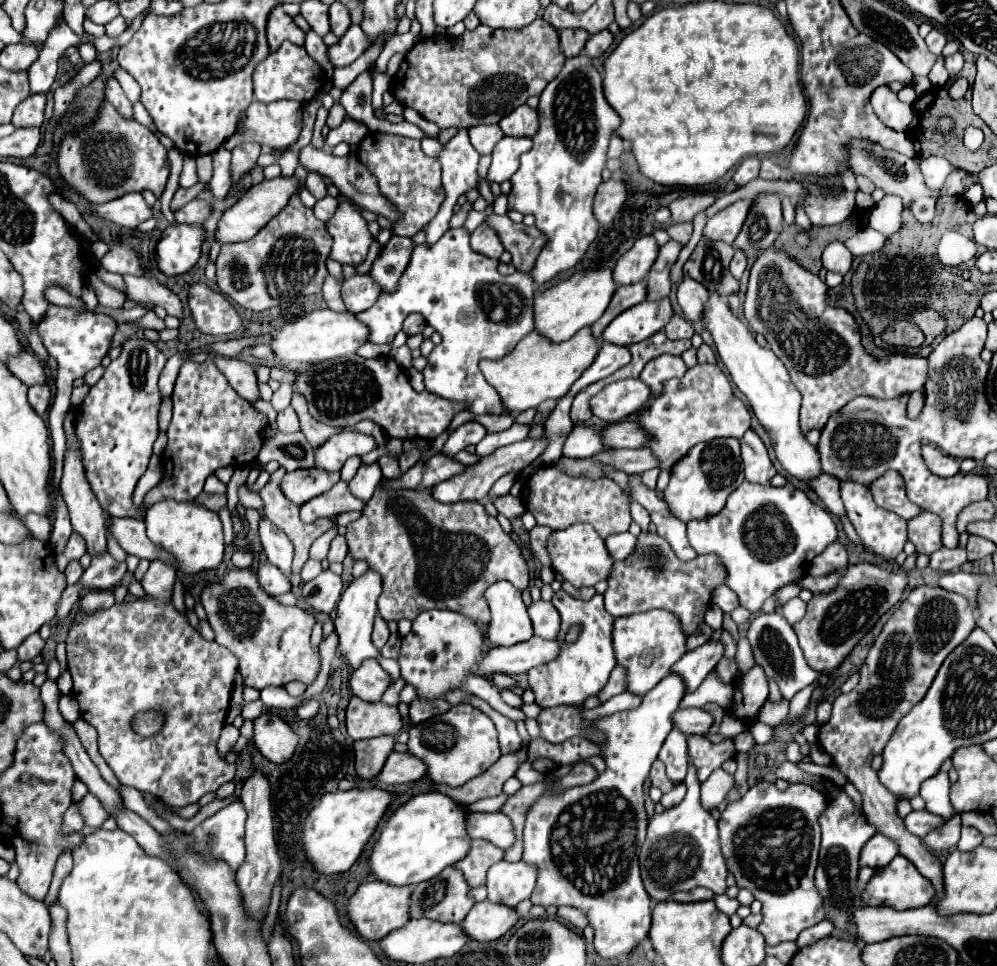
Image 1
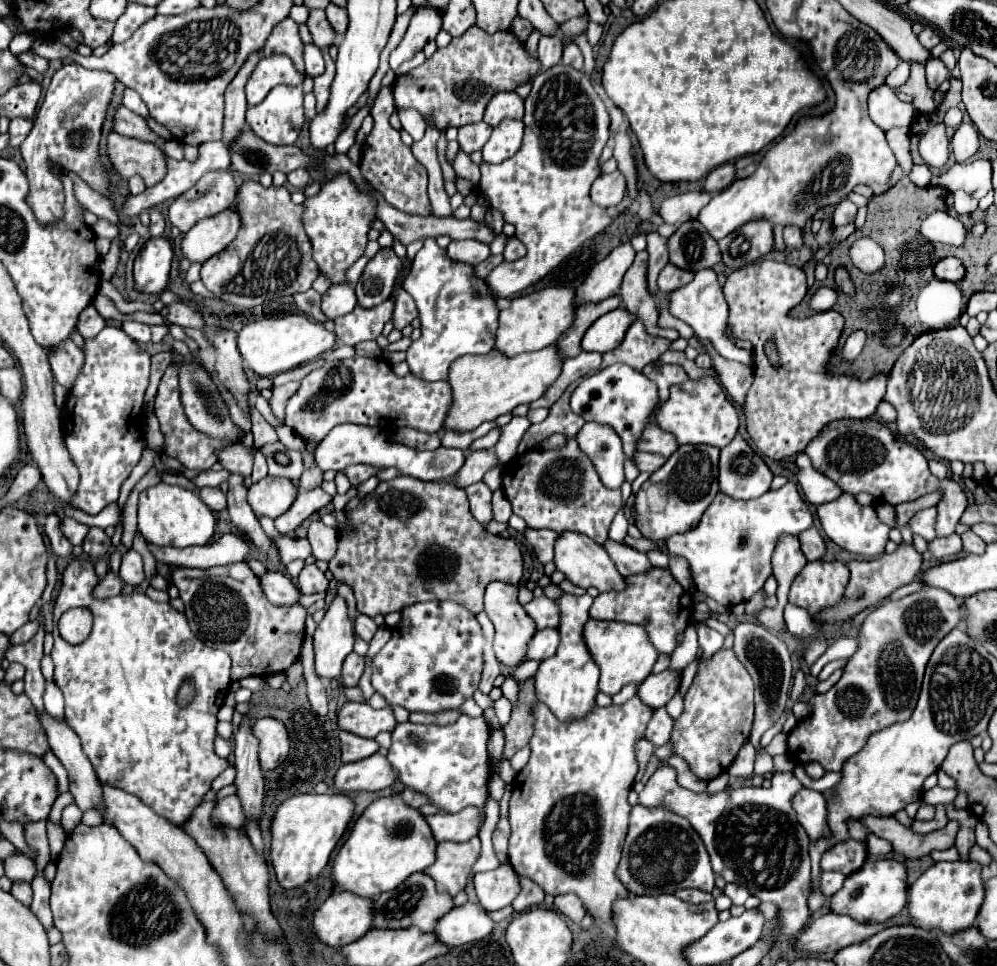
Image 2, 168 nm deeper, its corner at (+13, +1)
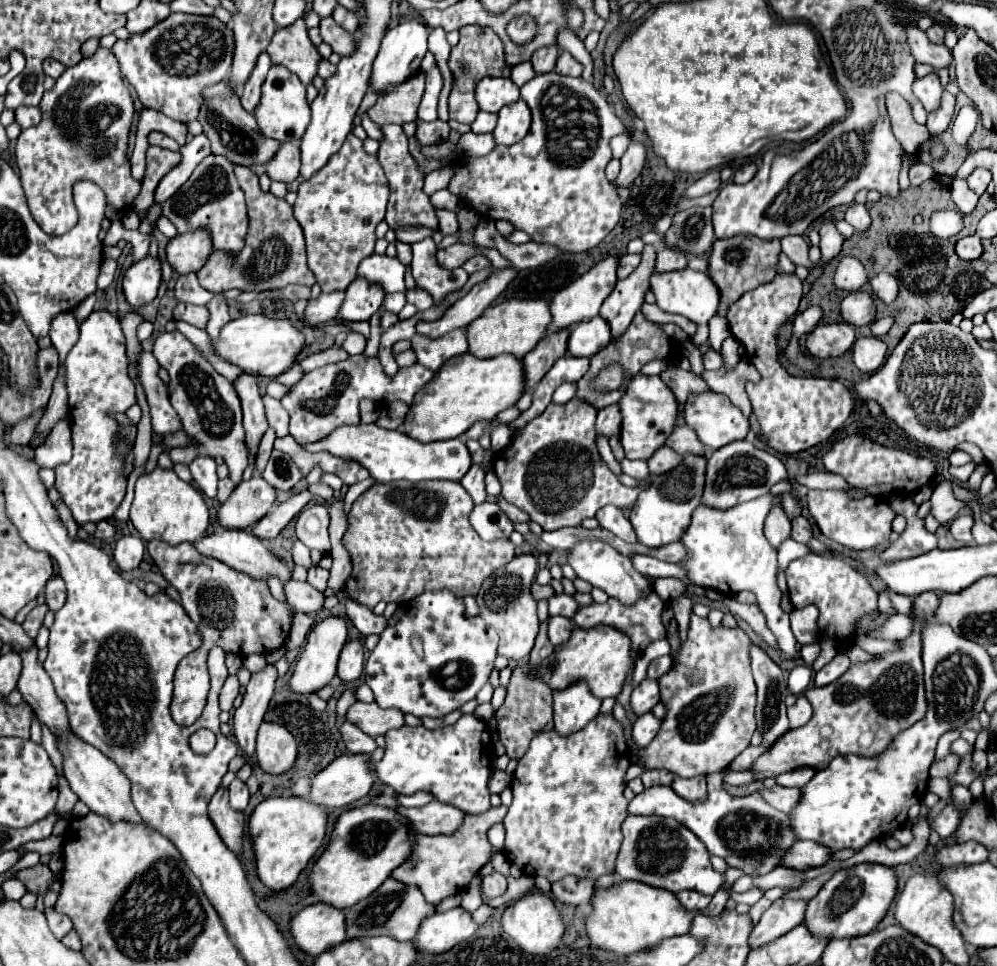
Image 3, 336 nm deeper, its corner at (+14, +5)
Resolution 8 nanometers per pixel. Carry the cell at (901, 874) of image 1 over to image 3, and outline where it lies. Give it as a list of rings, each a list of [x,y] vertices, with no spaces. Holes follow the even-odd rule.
[[[870,862],[842,868],[808,902],[804,924],[810,930],[810,934],[820,940],[864,936],[870,934],[880,924],[894,894],[896,894],[896,874],[892,868]]]

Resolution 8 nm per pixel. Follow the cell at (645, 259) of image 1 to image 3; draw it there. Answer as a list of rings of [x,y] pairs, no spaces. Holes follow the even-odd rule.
[[[608,256],[606,260],[602,260],[600,264],[590,268],[586,274],[582,274],[578,280],[574,280],[574,284],[562,288],[562,292],[558,292],[558,296],[554,296],[552,302],[550,302],[552,322],[550,322],[546,332],[548,334],[560,332],[564,328],[570,328],[574,324],[580,324],[580,322],[594,318],[598,314],[602,302],[606,300],[606,296],[610,296],[610,292],[616,284],[616,266],[618,266],[618,260],[614,256]]]

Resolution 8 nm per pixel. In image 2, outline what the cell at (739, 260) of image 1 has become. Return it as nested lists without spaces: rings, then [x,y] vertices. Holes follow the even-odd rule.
[[[711,268],[711,270],[699,270],[695,272],[695,278],[669,294],[669,310],[675,318],[683,320],[685,324],[689,324],[693,330],[695,330],[695,336],[699,340],[709,340],[713,344],[713,348],[717,350],[719,356],[723,356],[725,360],[735,360],[739,364],[745,364],[745,366],[753,366],[755,364],[755,356],[753,356],[753,350],[745,350],[745,348],[739,348],[735,344],[735,340],[731,340],[731,334],[727,332],[727,318],[729,318],[729,310],[727,310],[727,302],[723,298],[723,292],[721,292],[721,286],[717,282],[717,272]]]

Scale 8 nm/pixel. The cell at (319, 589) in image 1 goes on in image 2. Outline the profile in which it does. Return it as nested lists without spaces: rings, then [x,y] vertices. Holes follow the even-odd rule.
[[[315,564],[311,566],[305,566],[297,578],[297,588],[301,594],[319,594],[319,592],[325,592],[327,590],[327,576],[315,568]]]

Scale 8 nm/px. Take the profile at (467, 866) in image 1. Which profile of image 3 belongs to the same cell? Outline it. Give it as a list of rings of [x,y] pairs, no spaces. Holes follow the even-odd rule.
[[[498,806],[482,814],[464,814],[462,826],[450,836],[416,836],[412,854],[406,858],[406,862],[392,870],[390,878],[420,888],[426,902],[438,906],[444,898],[462,892],[470,884],[474,874],[478,874],[480,868],[492,858],[492,854],[498,852],[488,842],[486,832],[492,824],[501,823],[507,811],[506,806]]]

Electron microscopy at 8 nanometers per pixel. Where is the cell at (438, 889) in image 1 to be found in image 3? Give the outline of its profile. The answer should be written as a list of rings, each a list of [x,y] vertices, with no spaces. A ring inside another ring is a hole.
[[[386,880],[376,892],[368,898],[360,900],[358,904],[344,910],[346,916],[346,938],[366,938],[366,936],[390,936],[394,940],[412,940],[418,924],[434,914],[434,906],[426,904],[422,892],[414,886],[402,886],[396,880]]]

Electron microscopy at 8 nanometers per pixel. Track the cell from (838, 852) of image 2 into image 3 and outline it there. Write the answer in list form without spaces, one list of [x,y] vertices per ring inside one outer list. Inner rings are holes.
[[[798,840],[798,844],[792,844],[790,848],[784,850],[778,864],[784,868],[792,868],[792,870],[808,870],[814,866],[826,864],[828,858],[830,858],[830,854],[820,844],[810,844],[806,840]]]

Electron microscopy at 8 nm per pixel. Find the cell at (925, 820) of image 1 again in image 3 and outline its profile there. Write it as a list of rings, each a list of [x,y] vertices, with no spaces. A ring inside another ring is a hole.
[[[946,806],[946,808],[942,810],[942,814],[934,820],[932,826],[934,826],[936,832],[940,834],[940,838],[946,840],[946,838],[954,836],[954,832],[956,832],[958,826],[960,826],[960,820],[962,820],[962,812],[960,812],[958,808]]]

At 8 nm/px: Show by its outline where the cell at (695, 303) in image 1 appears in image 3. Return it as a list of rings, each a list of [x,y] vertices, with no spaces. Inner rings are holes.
[[[662,248],[656,254],[656,272],[670,272],[670,270],[682,270],[686,268],[686,256],[680,250],[674,248]]]

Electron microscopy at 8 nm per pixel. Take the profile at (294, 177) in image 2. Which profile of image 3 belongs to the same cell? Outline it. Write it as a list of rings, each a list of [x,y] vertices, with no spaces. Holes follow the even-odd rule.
[[[282,142],[274,158],[266,162],[266,174],[278,182],[294,182],[300,172],[300,150],[292,142]]]

